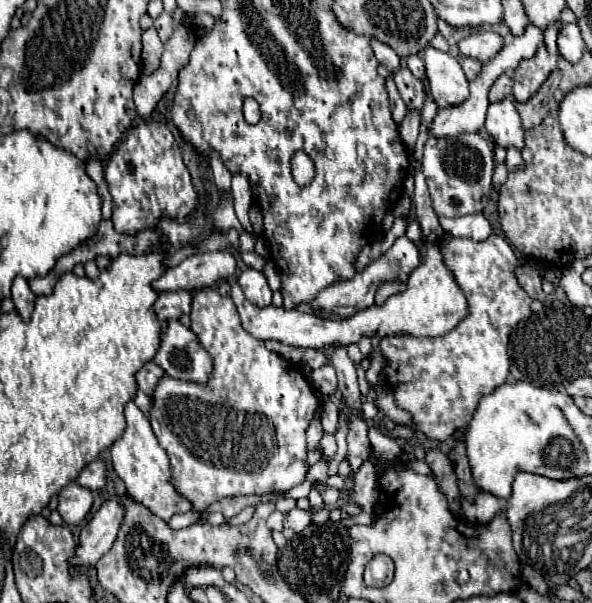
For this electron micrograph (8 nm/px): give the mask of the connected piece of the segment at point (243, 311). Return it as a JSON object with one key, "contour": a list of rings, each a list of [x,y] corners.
{"contour":[[[430,245],[426,261],[416,267],[408,277],[408,289],[392,295],[384,305],[372,305],[370,309],[358,311],[356,315],[340,321],[340,319],[322,319],[316,315],[300,313],[296,309],[284,309],[284,307],[254,307],[250,301],[246,301],[242,289],[238,283],[232,285],[232,301],[238,309],[242,327],[252,333],[252,337],[260,341],[280,341],[292,347],[312,347],[322,349],[330,345],[350,345],[358,343],[362,335],[414,335],[414,337],[440,337],[448,331],[452,331],[468,313],[468,303],[456,285],[452,273],[444,267],[442,255],[438,251],[438,245]]]}

